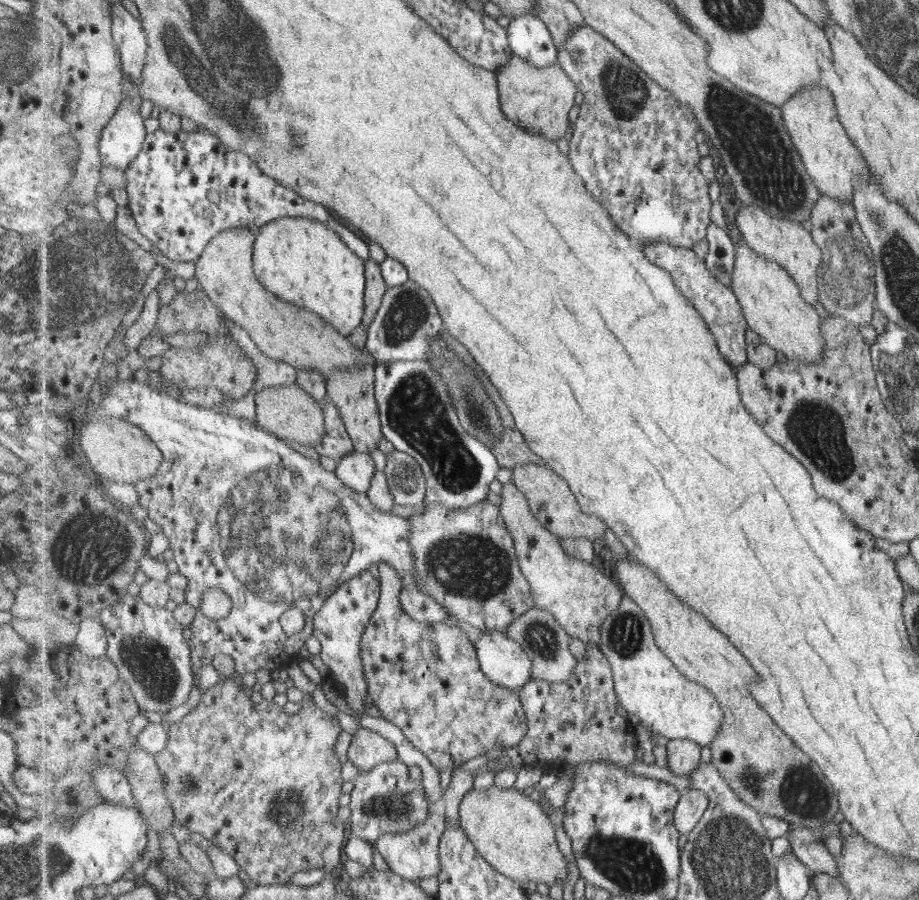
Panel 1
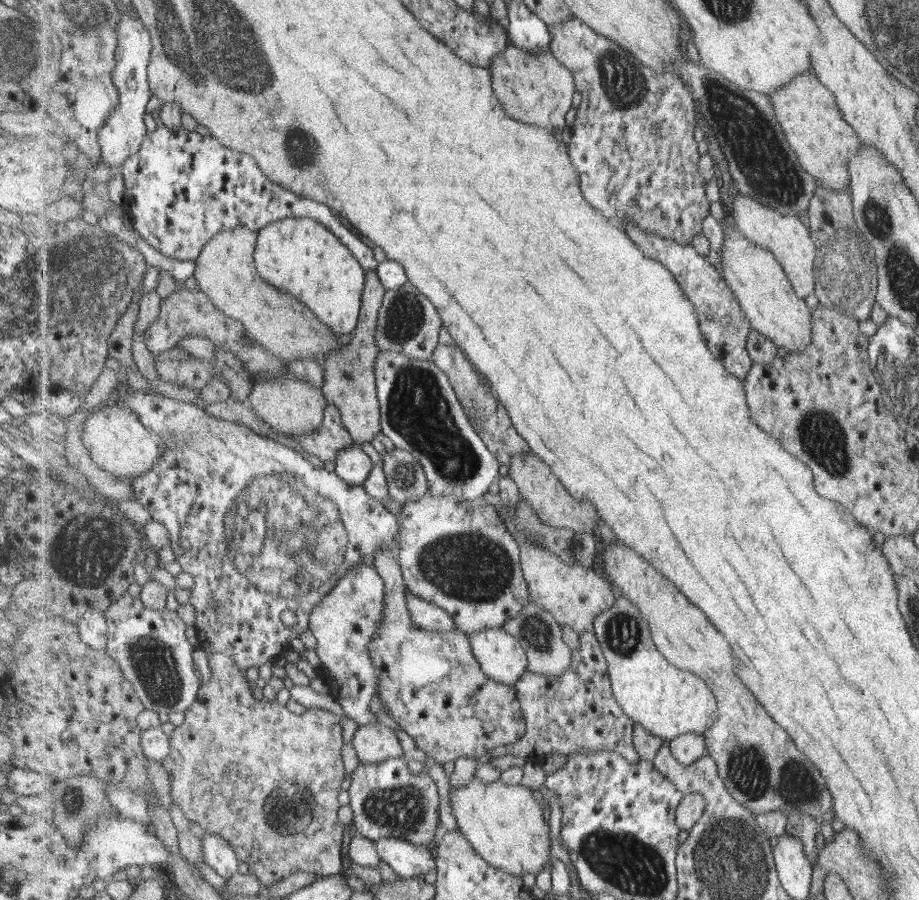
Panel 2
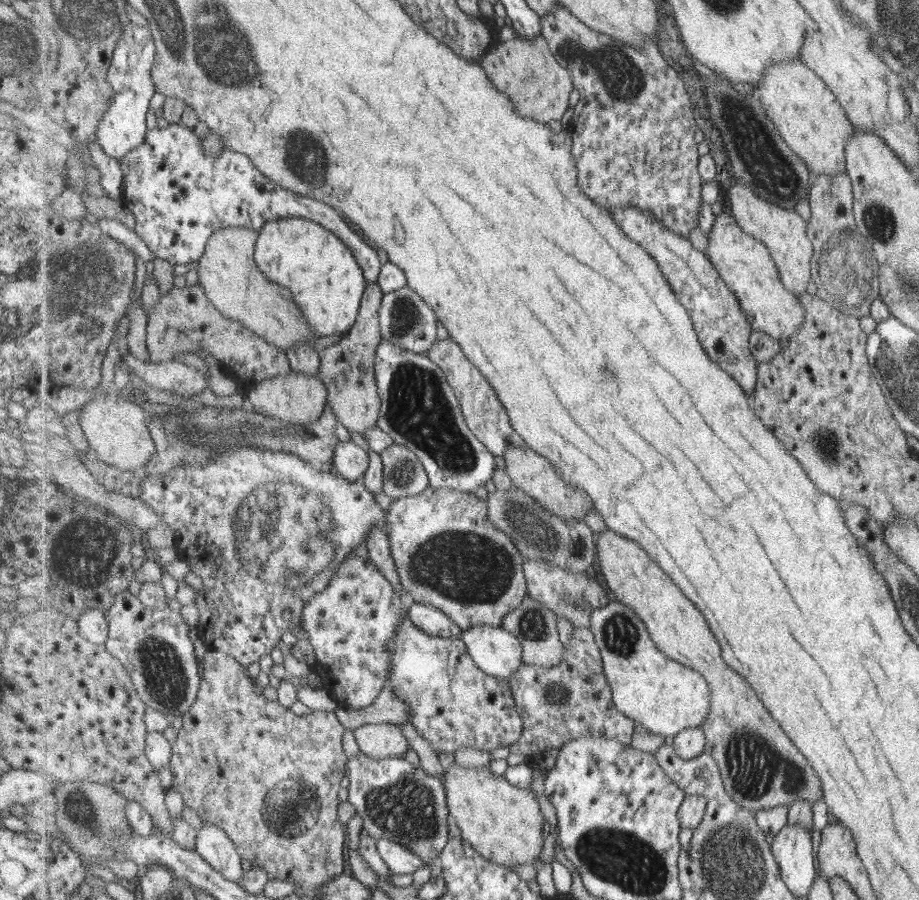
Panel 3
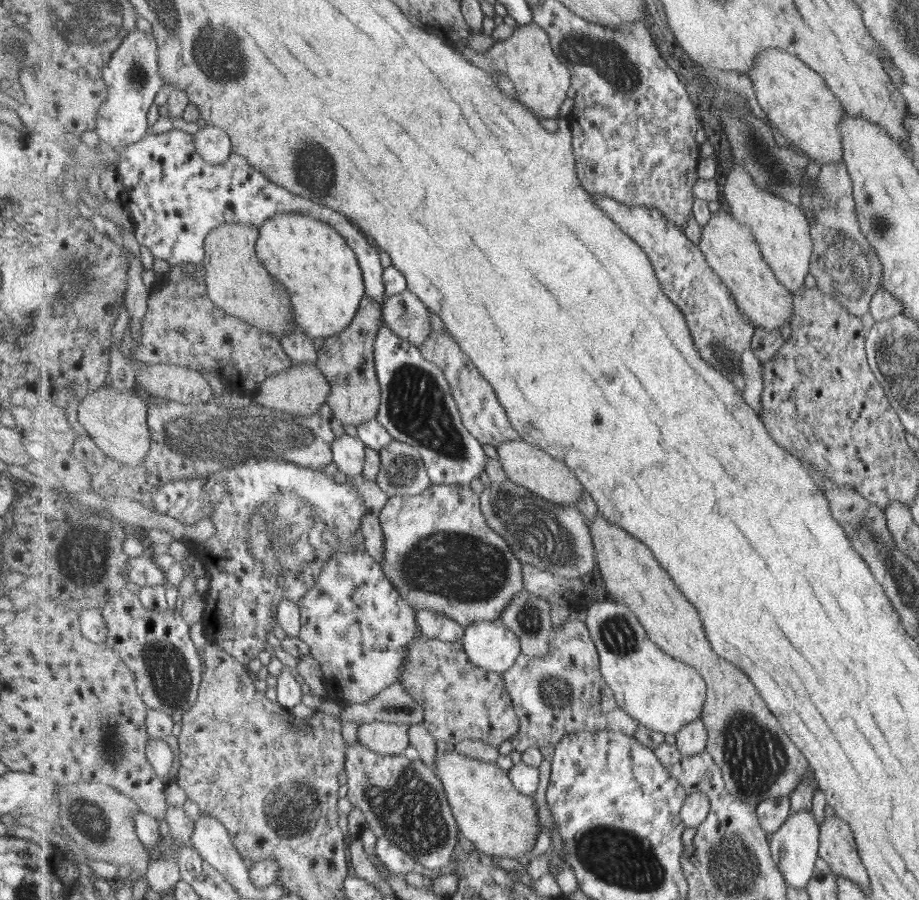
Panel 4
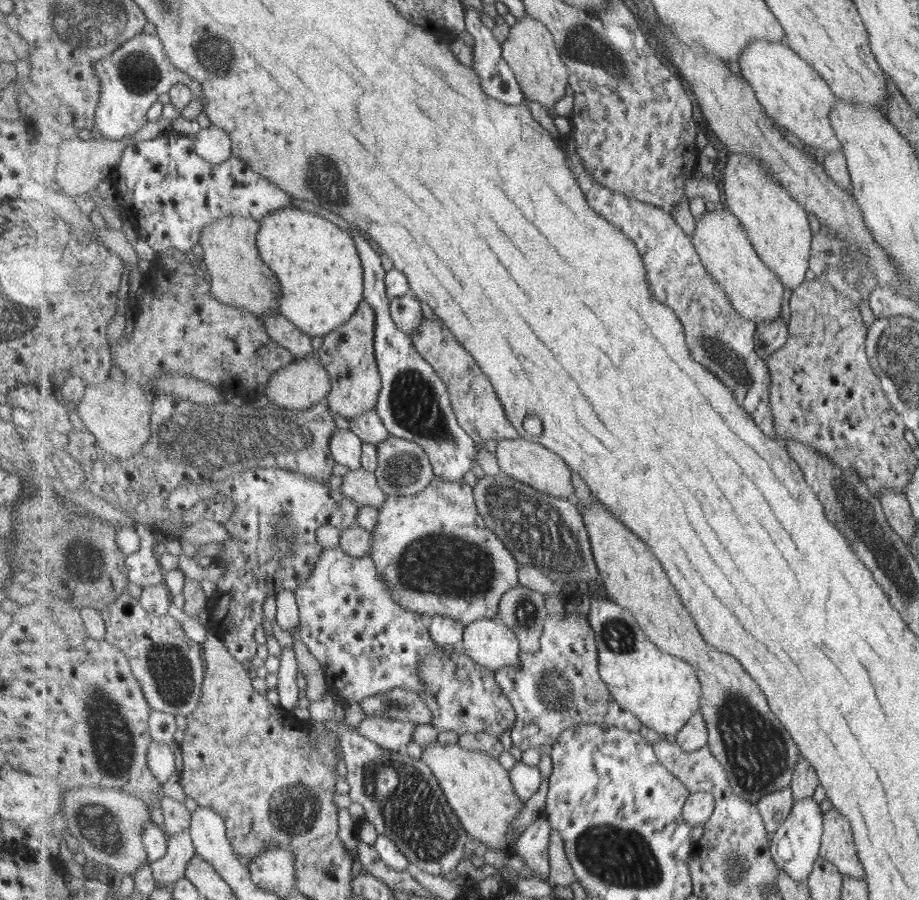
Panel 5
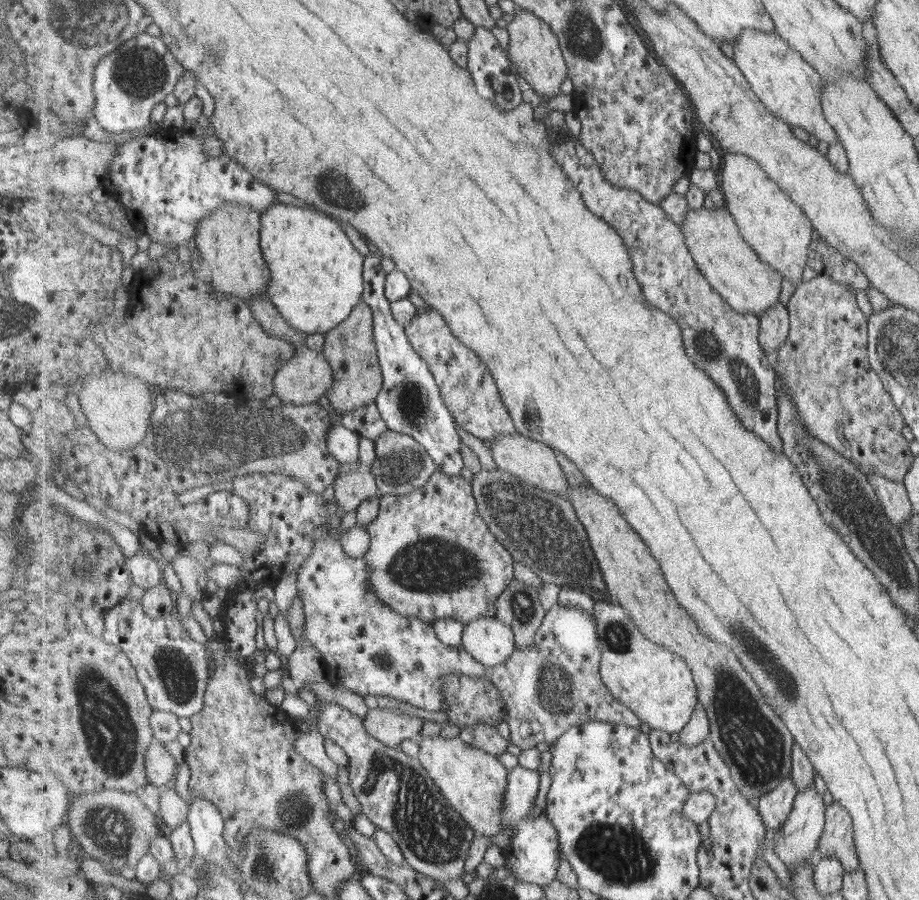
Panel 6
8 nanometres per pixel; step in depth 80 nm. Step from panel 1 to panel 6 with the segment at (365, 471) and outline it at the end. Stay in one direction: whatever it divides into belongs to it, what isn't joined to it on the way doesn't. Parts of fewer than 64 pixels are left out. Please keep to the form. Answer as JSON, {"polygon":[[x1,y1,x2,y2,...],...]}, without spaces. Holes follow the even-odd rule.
{"polygon":[[333,425,327,434,328,449,343,464,359,462,361,440,359,434,342,425]]}

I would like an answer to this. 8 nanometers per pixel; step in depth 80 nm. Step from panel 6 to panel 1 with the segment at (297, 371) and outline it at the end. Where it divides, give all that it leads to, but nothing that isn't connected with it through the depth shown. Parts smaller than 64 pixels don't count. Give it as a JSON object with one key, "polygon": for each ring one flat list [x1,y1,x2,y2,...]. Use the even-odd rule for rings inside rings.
{"polygon":[[295,382,291,385,277,385,262,389,253,398,256,404,256,422,264,431,277,438,293,441,316,450,317,444,327,434,324,404,319,404,309,392]]}

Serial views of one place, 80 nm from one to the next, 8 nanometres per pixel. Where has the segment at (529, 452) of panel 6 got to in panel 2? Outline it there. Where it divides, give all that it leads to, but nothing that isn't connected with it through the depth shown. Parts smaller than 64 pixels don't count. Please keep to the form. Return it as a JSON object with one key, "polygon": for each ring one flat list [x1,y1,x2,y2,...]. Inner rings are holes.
{"polygon":[[529,453,513,455,509,468,510,477,517,483,518,489,535,514,541,518,541,522,551,525,556,529,571,529,581,536,583,531,593,533,597,526,597,518,601,517,591,502,579,502,566,489,563,481,553,472,550,464,547,464,539,455]]}

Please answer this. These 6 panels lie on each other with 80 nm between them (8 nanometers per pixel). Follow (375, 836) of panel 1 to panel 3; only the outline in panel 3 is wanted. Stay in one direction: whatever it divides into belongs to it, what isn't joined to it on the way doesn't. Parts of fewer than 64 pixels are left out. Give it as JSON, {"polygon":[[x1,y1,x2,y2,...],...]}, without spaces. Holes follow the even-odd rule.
{"polygon":[[363,752,348,759,346,776,349,778,348,801,363,818,363,831,368,832,378,841,393,840,413,850,428,865,432,864,433,860,439,861,441,853,451,839,449,836,449,816,451,814,448,808,446,785,438,777,427,774,420,766,414,766,404,756,374,759]]}

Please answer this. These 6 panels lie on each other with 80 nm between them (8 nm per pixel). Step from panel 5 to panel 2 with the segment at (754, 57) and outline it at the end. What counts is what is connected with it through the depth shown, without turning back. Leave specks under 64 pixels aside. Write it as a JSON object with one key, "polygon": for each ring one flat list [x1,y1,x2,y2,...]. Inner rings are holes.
{"polygon":[[803,72,791,80,791,84,785,84,777,92,774,92,770,99,773,108,779,116,783,130,787,132,787,138,791,140,791,146,797,153,801,165,811,173,816,180,823,183,830,189,849,189,850,188,850,158,857,156,862,140,858,132,846,121,842,110,838,107,838,100,835,93,824,85,815,72]]}

